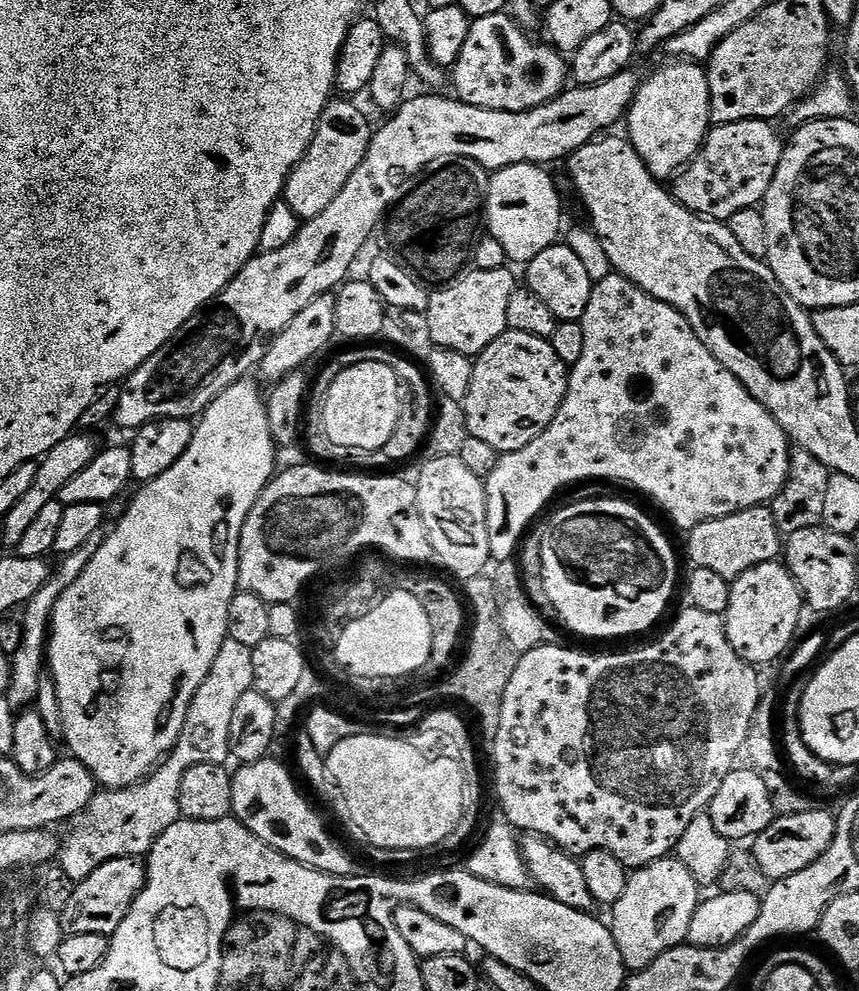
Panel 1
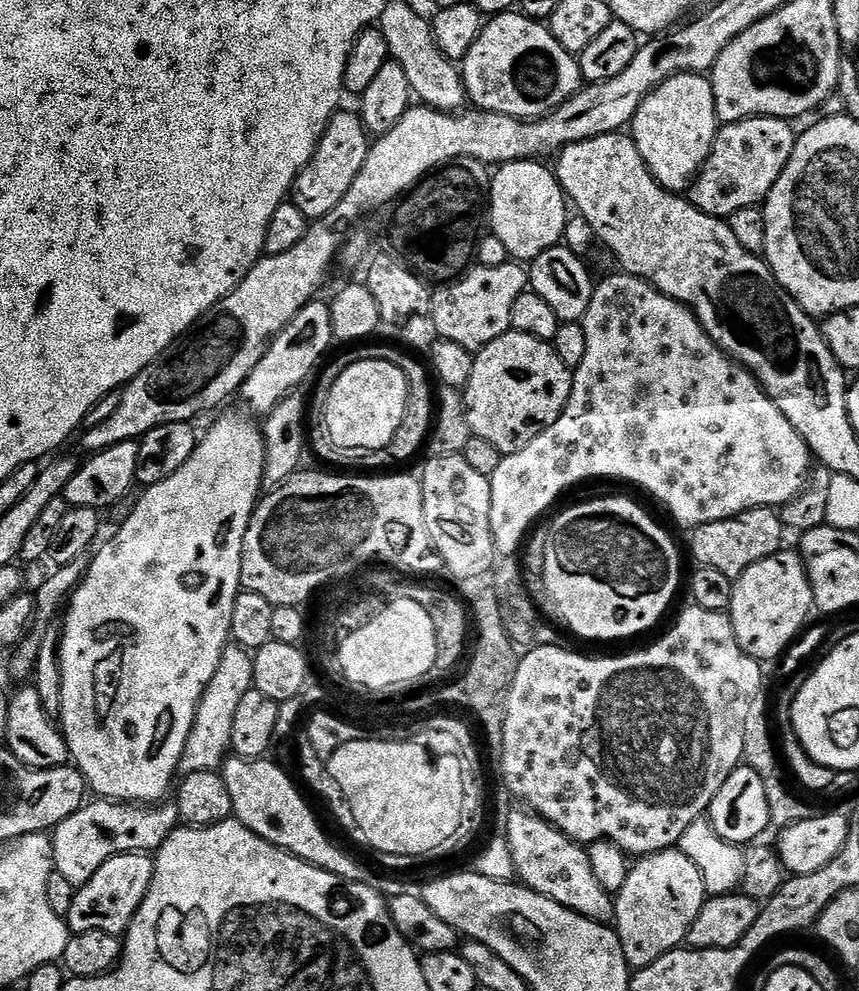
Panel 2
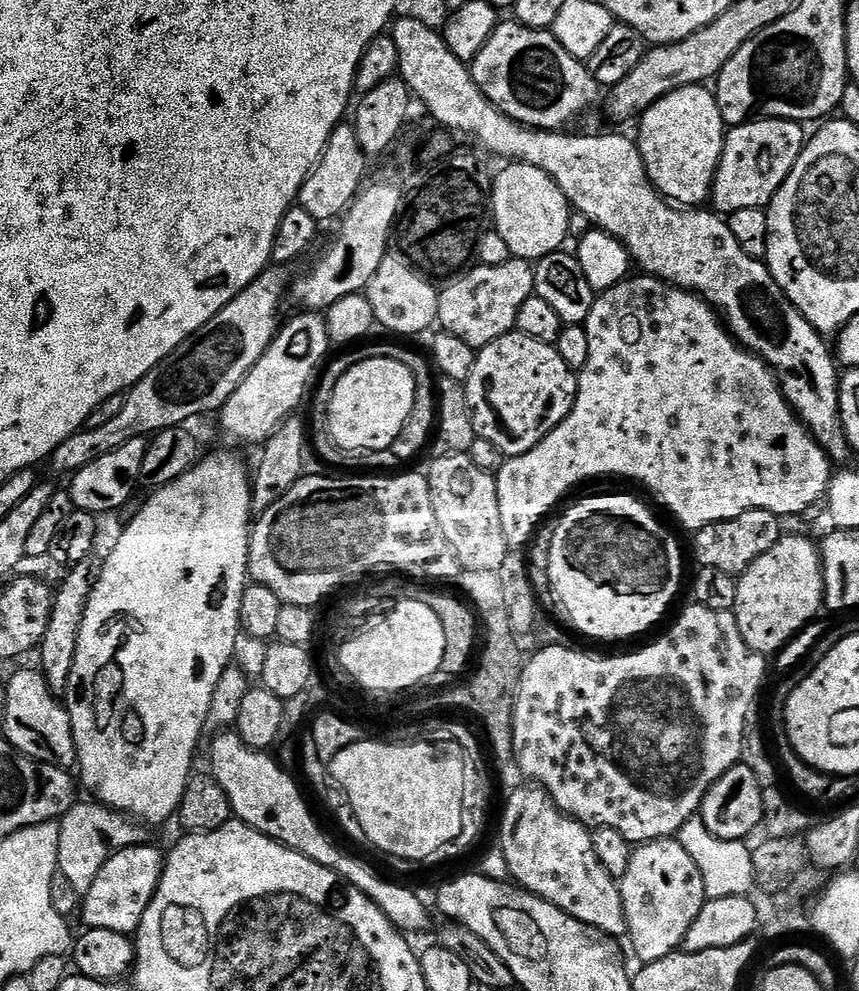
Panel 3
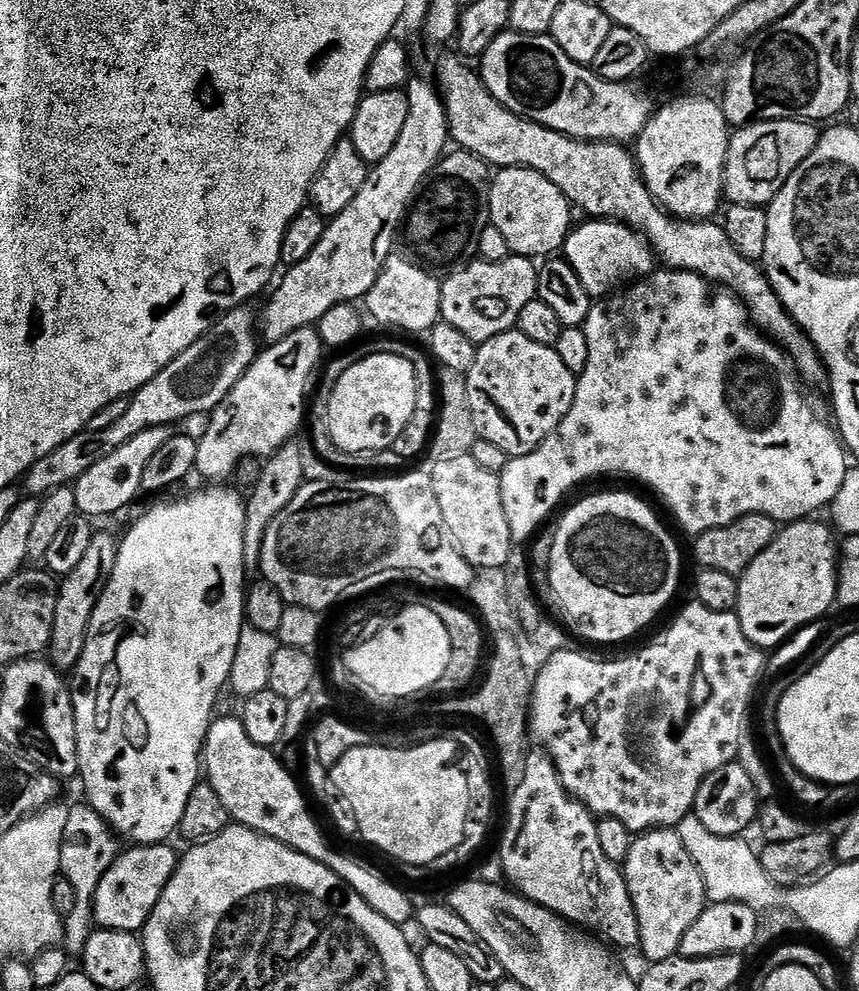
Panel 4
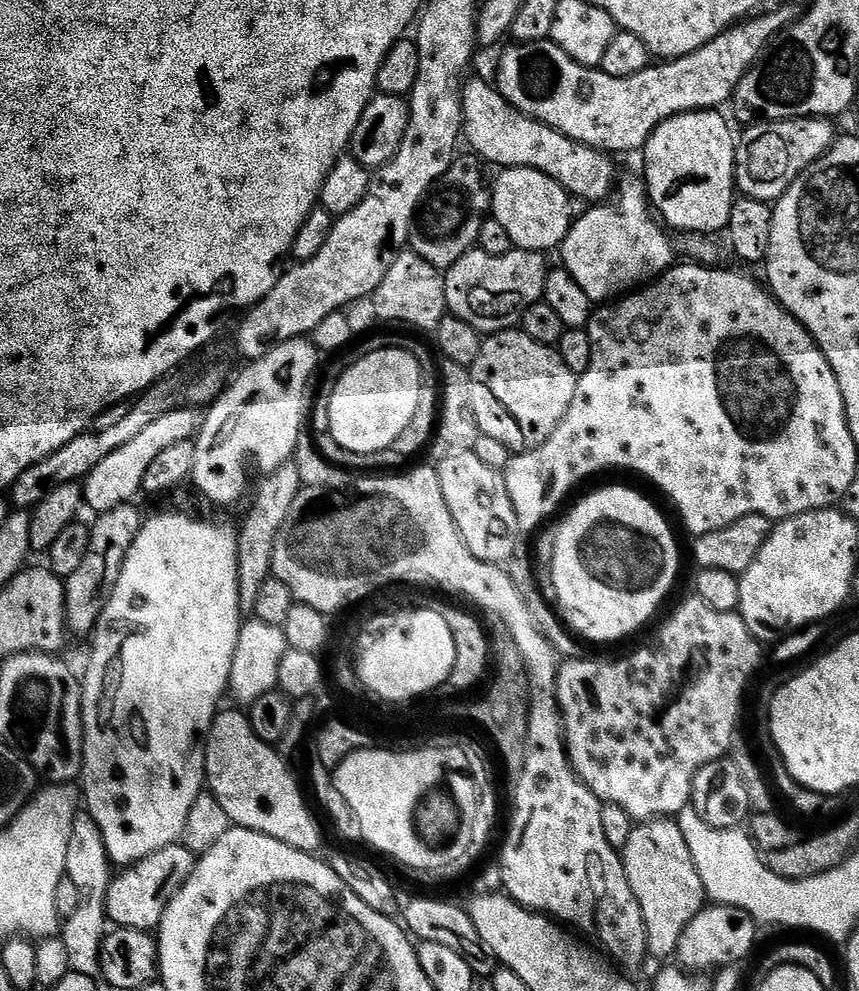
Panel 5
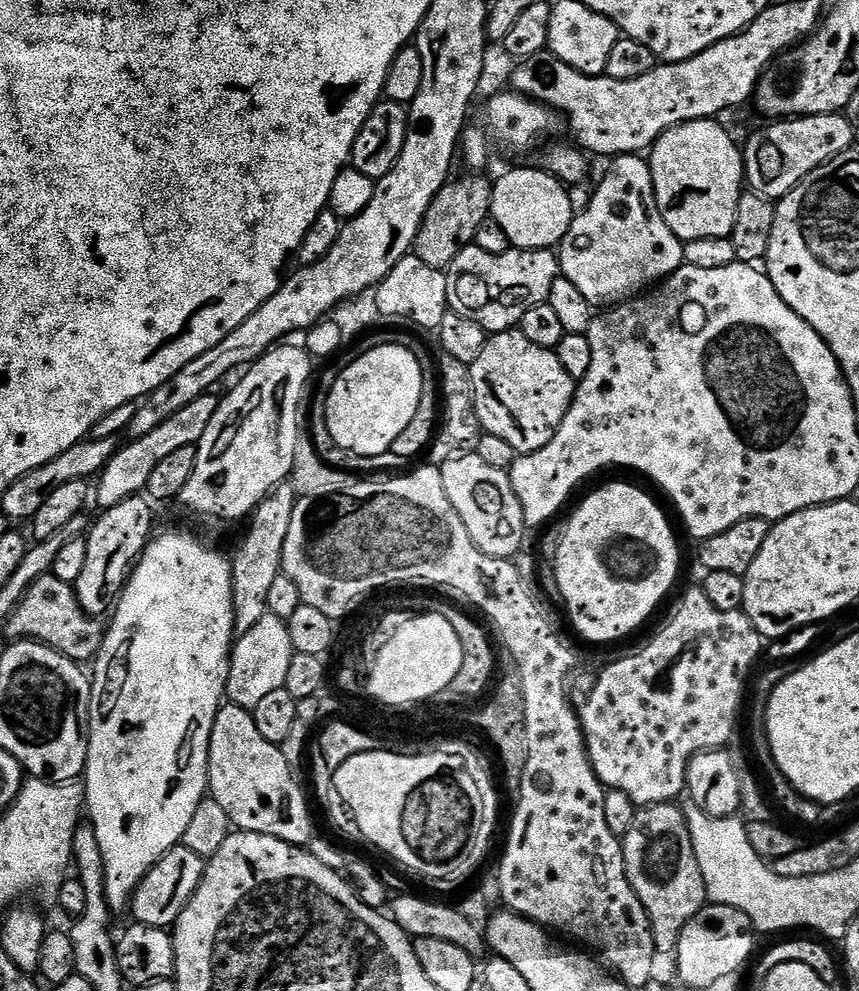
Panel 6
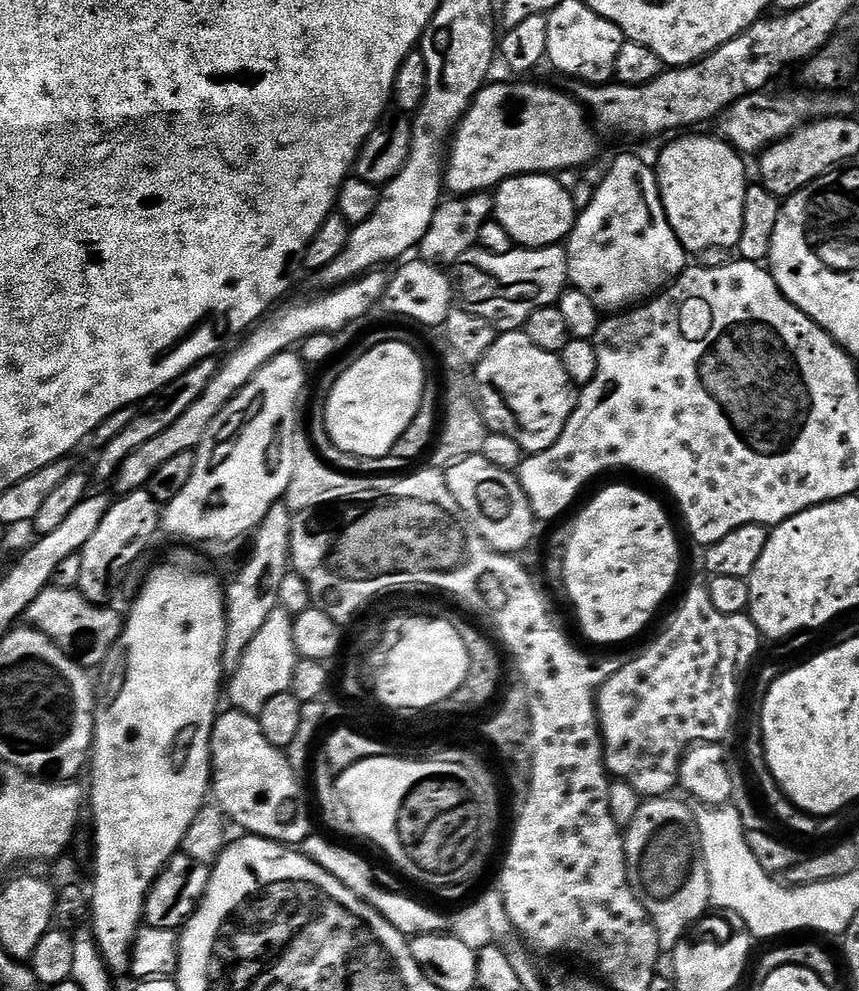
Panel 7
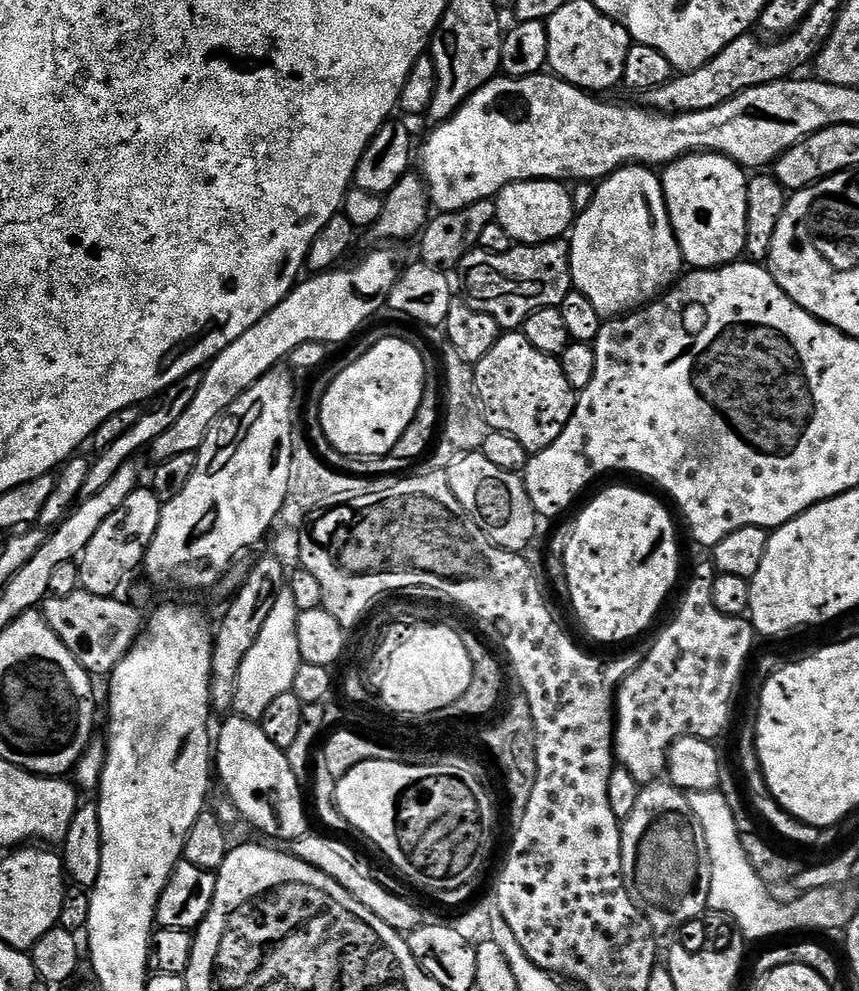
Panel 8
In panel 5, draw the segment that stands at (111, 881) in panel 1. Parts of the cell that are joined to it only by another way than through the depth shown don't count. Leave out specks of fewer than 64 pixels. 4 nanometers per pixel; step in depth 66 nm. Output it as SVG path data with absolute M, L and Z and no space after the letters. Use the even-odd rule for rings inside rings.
M177 842L117 871L108 887L104 907L109 921L118 928L133 928L143 932L159 929L166 906L170 906L172 899L182 890L186 878L190 878L197 859L197 853L186 850L183 844Z

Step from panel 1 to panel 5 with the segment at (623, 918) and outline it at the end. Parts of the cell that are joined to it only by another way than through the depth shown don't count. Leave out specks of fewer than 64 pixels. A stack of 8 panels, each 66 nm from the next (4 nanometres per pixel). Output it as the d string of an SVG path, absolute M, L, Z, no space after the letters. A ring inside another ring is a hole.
M672 818L637 823L630 834L630 842L622 849L622 859L630 890L634 890L638 906L642 906L649 957L675 957L682 930L686 930L706 906L702 878L698 878L694 858L690 858L690 846L686 846L686 838L682 838L679 823Z

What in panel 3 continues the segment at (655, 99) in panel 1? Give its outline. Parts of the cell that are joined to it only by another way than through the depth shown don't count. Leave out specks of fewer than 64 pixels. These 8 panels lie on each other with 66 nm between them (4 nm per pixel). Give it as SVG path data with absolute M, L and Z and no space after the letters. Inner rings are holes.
M691 84L685 88L674 90L658 102L654 102L639 117L640 157L644 159L644 168L648 172L648 179L653 188L665 200L676 206L700 206L712 195L712 183L716 177L716 167L722 158L726 125L722 114L718 110L716 93L711 87Z

